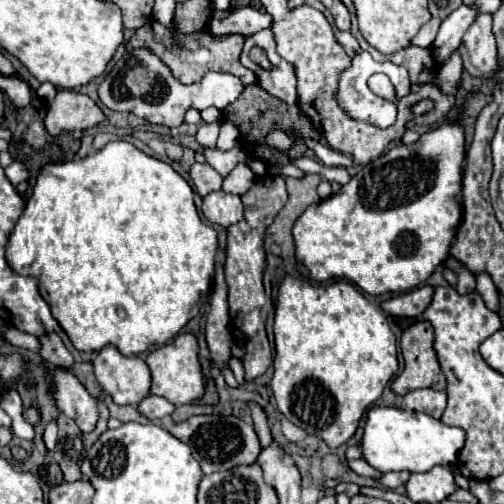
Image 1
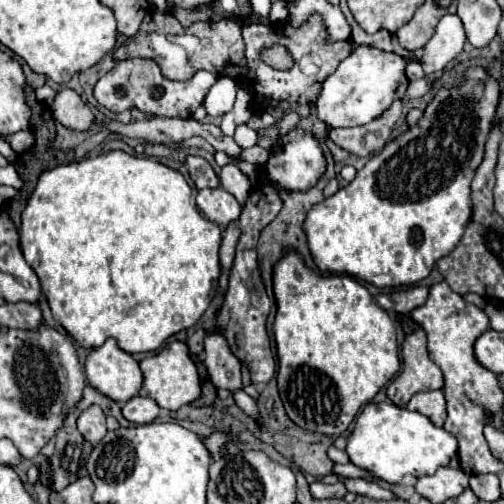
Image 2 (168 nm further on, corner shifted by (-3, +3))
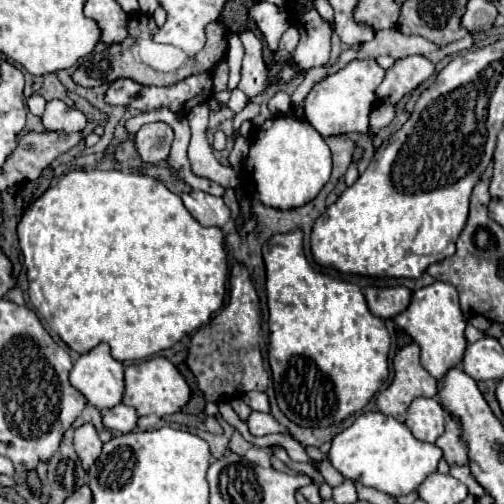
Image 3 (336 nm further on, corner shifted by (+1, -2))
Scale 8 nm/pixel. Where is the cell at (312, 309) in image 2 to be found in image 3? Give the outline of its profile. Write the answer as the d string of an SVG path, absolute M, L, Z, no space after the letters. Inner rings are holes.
M303 232L275 234L263 244L269 304L269 366L281 412L299 426L331 426L359 412L389 376L389 332L367 308L363 292L347 282L311 268L303 252Z

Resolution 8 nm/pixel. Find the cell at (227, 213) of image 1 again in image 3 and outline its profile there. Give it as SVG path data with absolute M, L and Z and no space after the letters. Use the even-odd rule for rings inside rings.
M191 190L189 194L181 194L181 200L185 204L185 208L203 224L203 226L219 226L223 228L229 218L231 212L225 206L223 198L211 196L207 192L201 190Z

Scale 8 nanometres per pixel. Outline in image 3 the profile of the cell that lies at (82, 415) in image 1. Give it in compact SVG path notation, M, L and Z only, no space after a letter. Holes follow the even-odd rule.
M83 424L75 430L75 452L83 464L83 470L87 472L91 464L99 458L101 454L101 440L97 436L97 430L91 424Z

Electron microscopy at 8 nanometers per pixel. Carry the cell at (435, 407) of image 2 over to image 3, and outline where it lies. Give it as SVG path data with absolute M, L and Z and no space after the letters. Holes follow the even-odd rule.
M415 398L407 410L411 434L423 442L435 442L445 430L445 412L435 398Z

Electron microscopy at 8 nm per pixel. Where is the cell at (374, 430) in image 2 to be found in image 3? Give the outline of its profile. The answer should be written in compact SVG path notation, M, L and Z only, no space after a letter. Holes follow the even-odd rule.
M363 412L349 428L339 432L327 454L333 468L353 482L361 482L363 486L387 492L391 496L403 496L419 488L419 484L437 470L437 462L443 452L435 444L415 440L411 430L397 422L393 416L385 416L381 412Z

